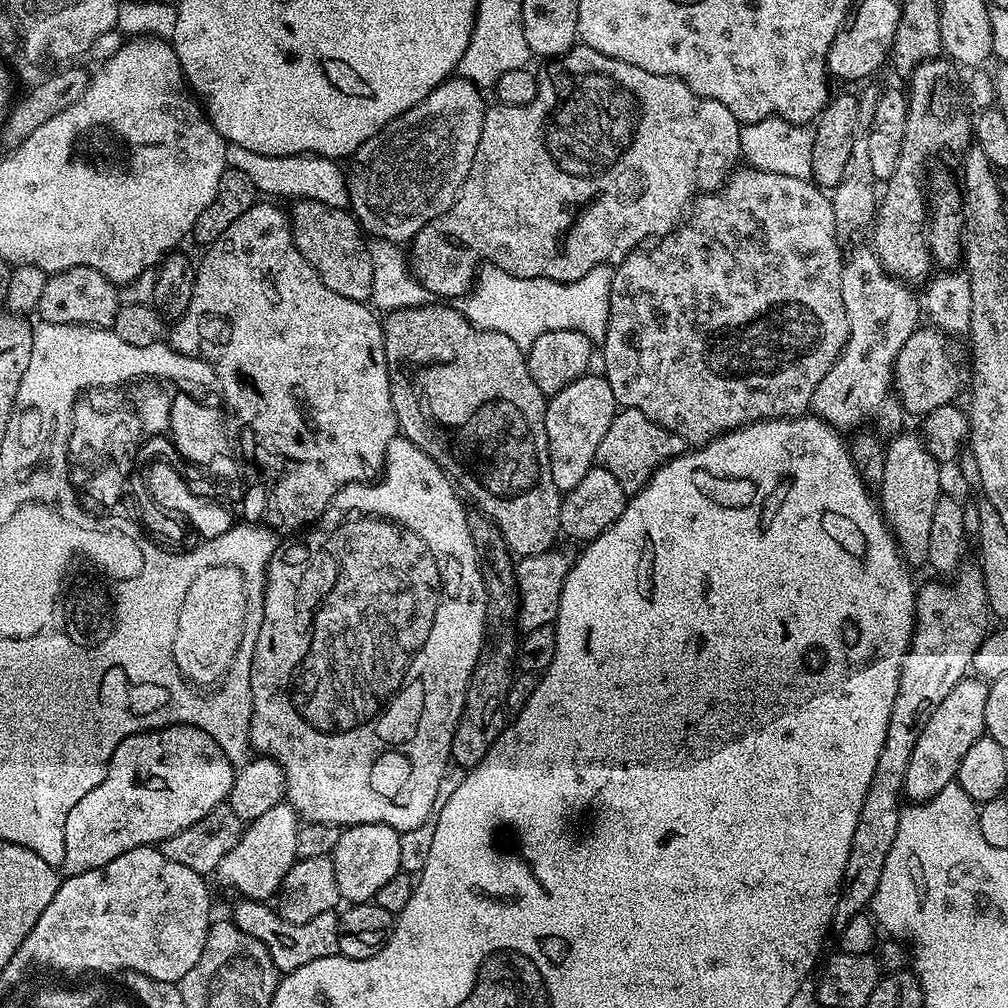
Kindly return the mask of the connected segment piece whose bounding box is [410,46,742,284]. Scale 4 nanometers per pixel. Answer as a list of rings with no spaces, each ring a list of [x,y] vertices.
[[[583,46],[571,48],[566,55],[549,59],[545,64],[548,65],[545,66],[544,73],[539,73],[536,96],[531,102],[522,106],[497,103],[496,108],[489,107],[485,111],[482,138],[478,138],[478,150],[474,154],[470,174],[466,182],[462,182],[460,195],[456,197],[450,210],[446,210],[446,214],[434,218],[434,222],[418,230],[418,234],[410,241],[410,267],[414,278],[422,278],[422,260],[424,262],[428,260],[428,278],[444,278],[444,252],[450,252],[450,248],[456,246],[472,246],[478,252],[486,254],[486,262],[491,262],[498,268],[505,268],[507,272],[521,280],[543,278],[569,284],[590,274],[590,270],[619,264],[631,252],[637,251],[647,236],[663,238],[668,233],[675,232],[685,219],[686,209],[693,203],[694,198],[723,188],[730,173],[737,167],[742,156],[741,121],[737,120],[734,114],[730,114],[730,110],[722,106],[722,102],[714,102],[714,98],[699,96],[678,77],[650,74],[630,62],[618,62],[618,58],[598,54],[598,50]]]

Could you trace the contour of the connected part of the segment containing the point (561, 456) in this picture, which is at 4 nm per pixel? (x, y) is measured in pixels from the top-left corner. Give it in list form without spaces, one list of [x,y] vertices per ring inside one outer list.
[[[585,374],[579,376],[570,386],[554,393],[544,410],[546,438],[550,454],[550,474],[554,474],[554,486],[561,494],[570,491],[596,464],[598,442],[610,430],[610,422],[616,417],[618,405],[610,382],[603,375]]]

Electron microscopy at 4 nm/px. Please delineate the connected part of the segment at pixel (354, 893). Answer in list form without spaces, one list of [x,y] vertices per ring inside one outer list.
[[[354,824],[345,827],[330,857],[338,890],[345,901],[367,904],[375,901],[378,890],[400,872],[398,842],[400,833],[385,824]]]

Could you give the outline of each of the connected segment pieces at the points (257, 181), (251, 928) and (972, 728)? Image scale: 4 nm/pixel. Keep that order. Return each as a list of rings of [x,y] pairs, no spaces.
[[[233,144],[226,150],[226,162],[229,168],[242,170],[242,174],[250,177],[254,182],[257,193],[268,198],[288,196],[302,200],[317,200],[335,208],[347,209],[350,204],[350,184],[346,179],[346,172],[339,168],[335,159],[327,156],[267,156],[258,154],[254,150],[246,150],[242,146]]]
[[[259,900],[239,901],[240,905],[230,913],[230,919],[233,924],[237,924],[246,934],[258,938],[266,946],[274,966],[282,974],[287,974],[306,966],[310,962],[318,962],[318,958],[330,958],[339,953],[338,946],[338,926],[340,917],[335,911],[326,914],[318,914],[318,918],[310,918],[310,922],[295,924],[286,922],[279,911],[268,909],[267,903]]]
[[[965,678],[942,698],[942,706],[930,714],[930,722],[926,722],[926,730],[922,730],[922,738],[918,738],[918,746],[914,746],[914,754],[910,754],[910,770],[906,770],[906,782],[904,783],[904,796],[912,802],[929,800],[934,794],[938,794],[947,784],[956,780],[956,771],[960,768],[962,758],[966,758],[966,750],[978,742],[978,738],[985,735],[986,726],[986,698],[988,697],[988,684],[983,679]]]

